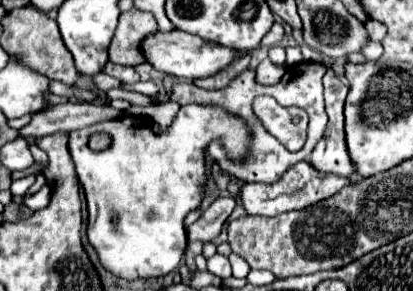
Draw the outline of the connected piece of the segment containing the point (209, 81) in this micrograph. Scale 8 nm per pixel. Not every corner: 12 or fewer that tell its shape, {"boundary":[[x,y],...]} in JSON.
{"boundary":[[243,56],[217,76],[195,80],[199,88],[225,88],[235,76],[249,66],[249,56]]}

